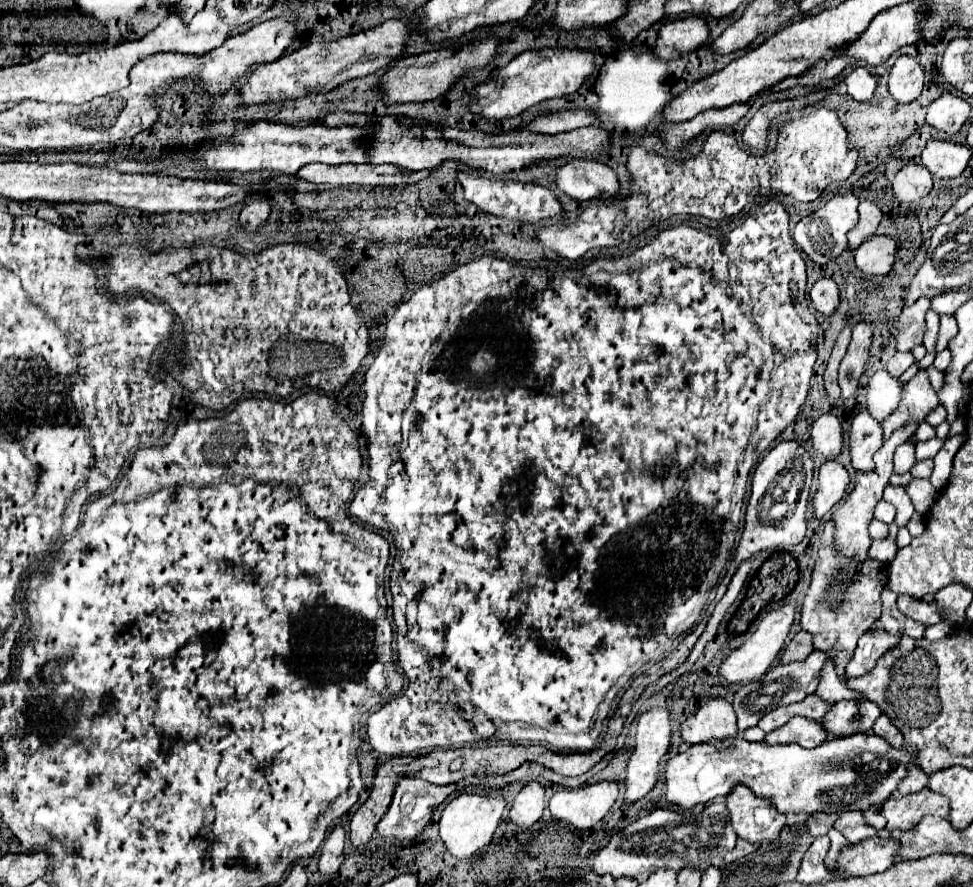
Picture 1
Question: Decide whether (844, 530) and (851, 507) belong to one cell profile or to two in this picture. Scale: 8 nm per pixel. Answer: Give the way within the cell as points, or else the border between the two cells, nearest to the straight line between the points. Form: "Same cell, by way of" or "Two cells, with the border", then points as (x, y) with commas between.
Same cell, by way of (848, 519)

